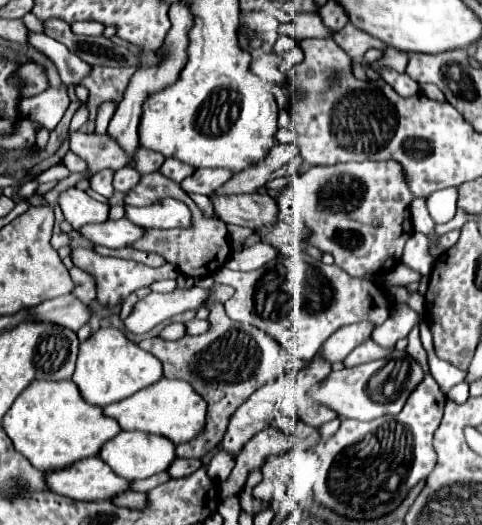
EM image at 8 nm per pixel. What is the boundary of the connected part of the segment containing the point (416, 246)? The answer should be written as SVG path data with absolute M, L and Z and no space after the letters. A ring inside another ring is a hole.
M415 232L411 238L411 244L407 246L407 250L401 256L401 264L413 268L415 272L419 272L421 276L429 276L435 258L429 254L429 242L427 236Z

